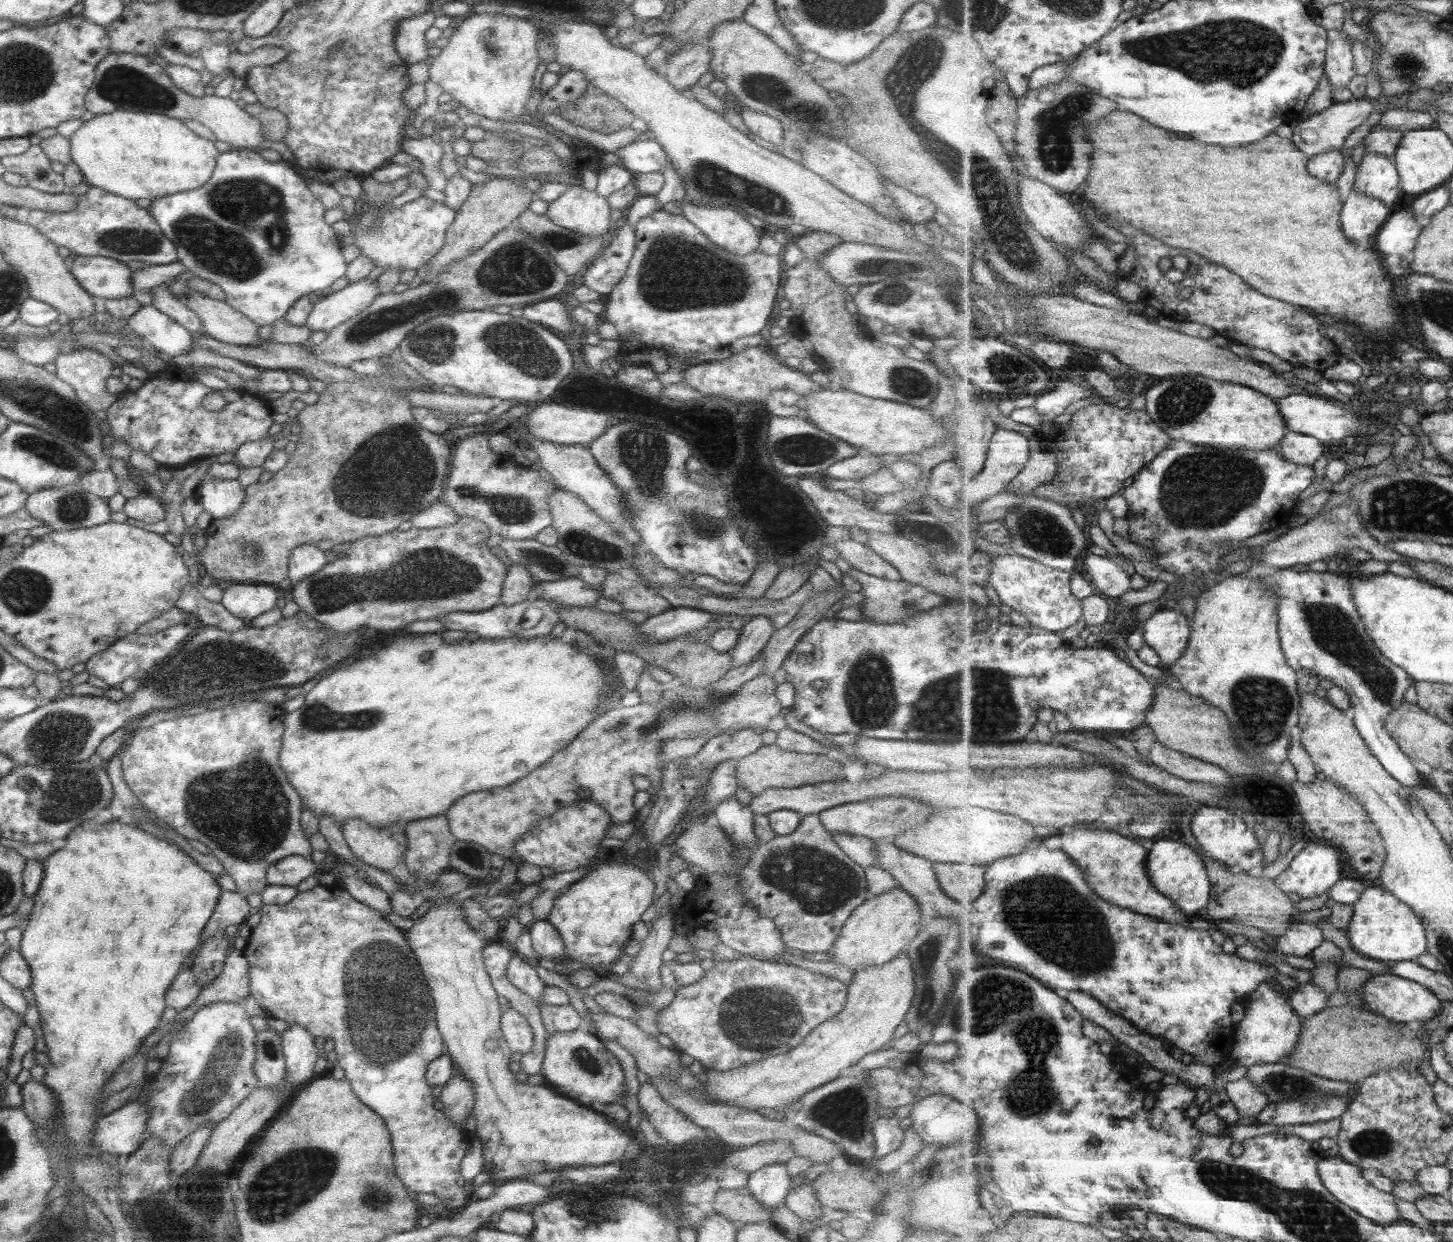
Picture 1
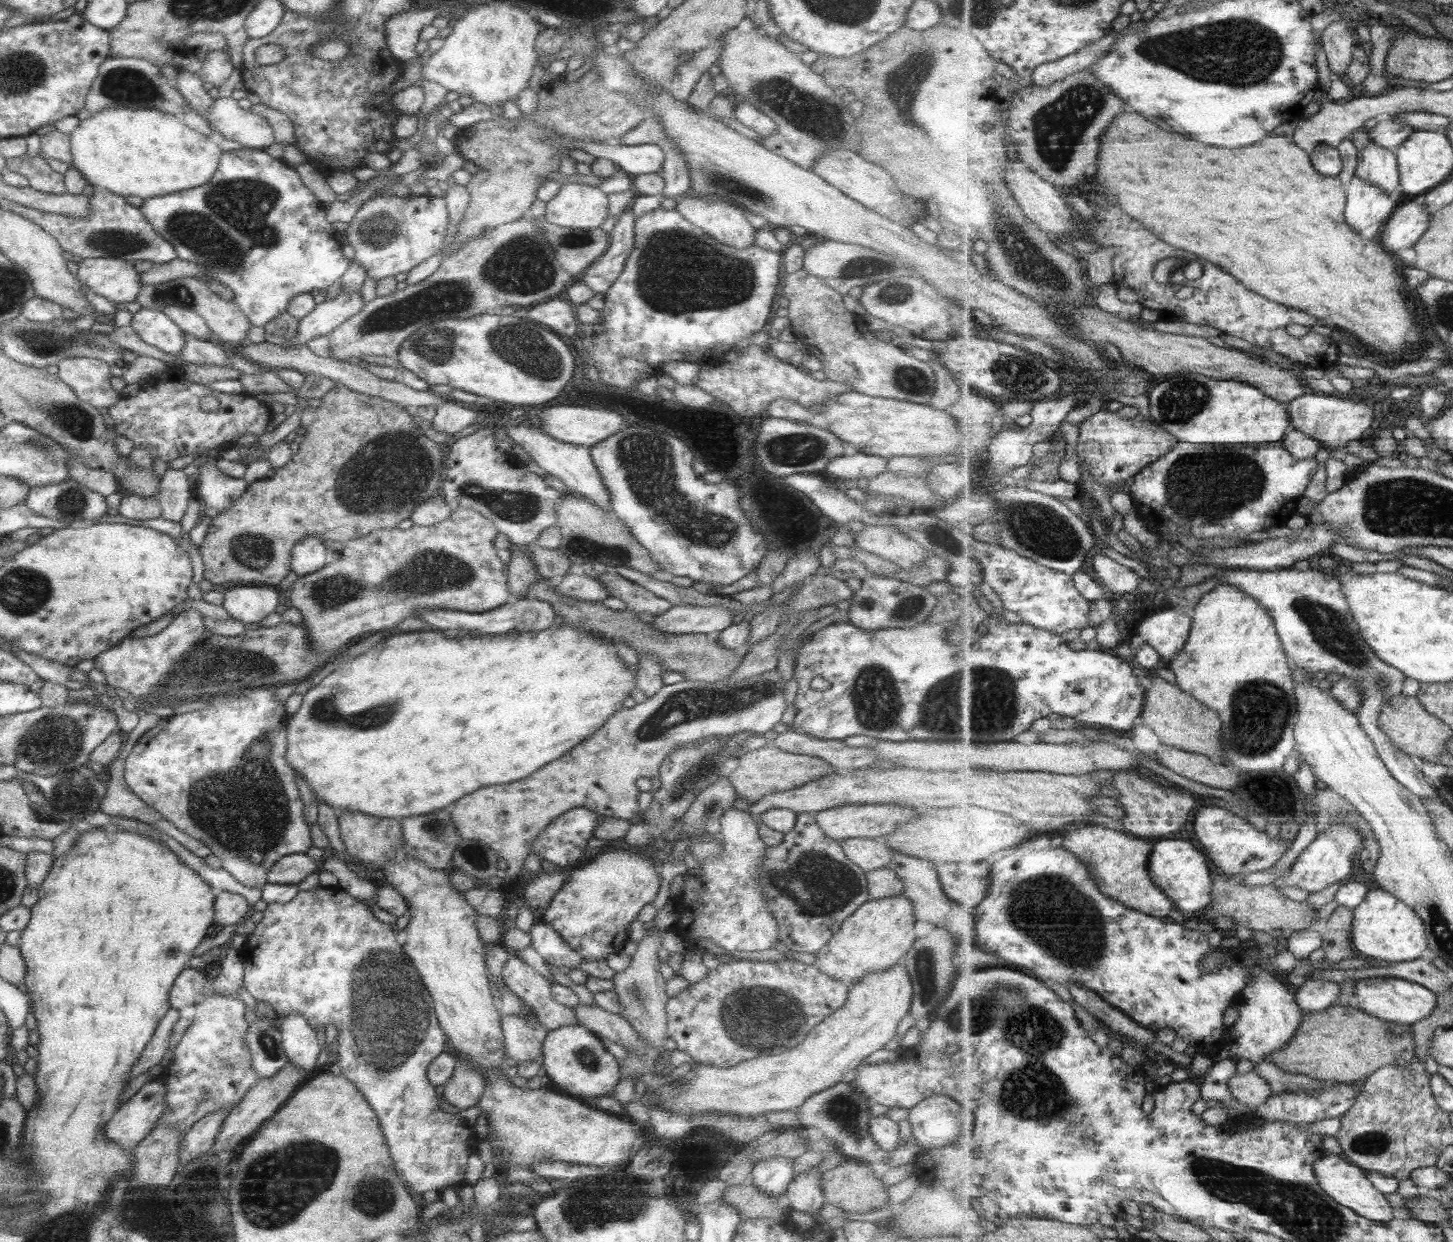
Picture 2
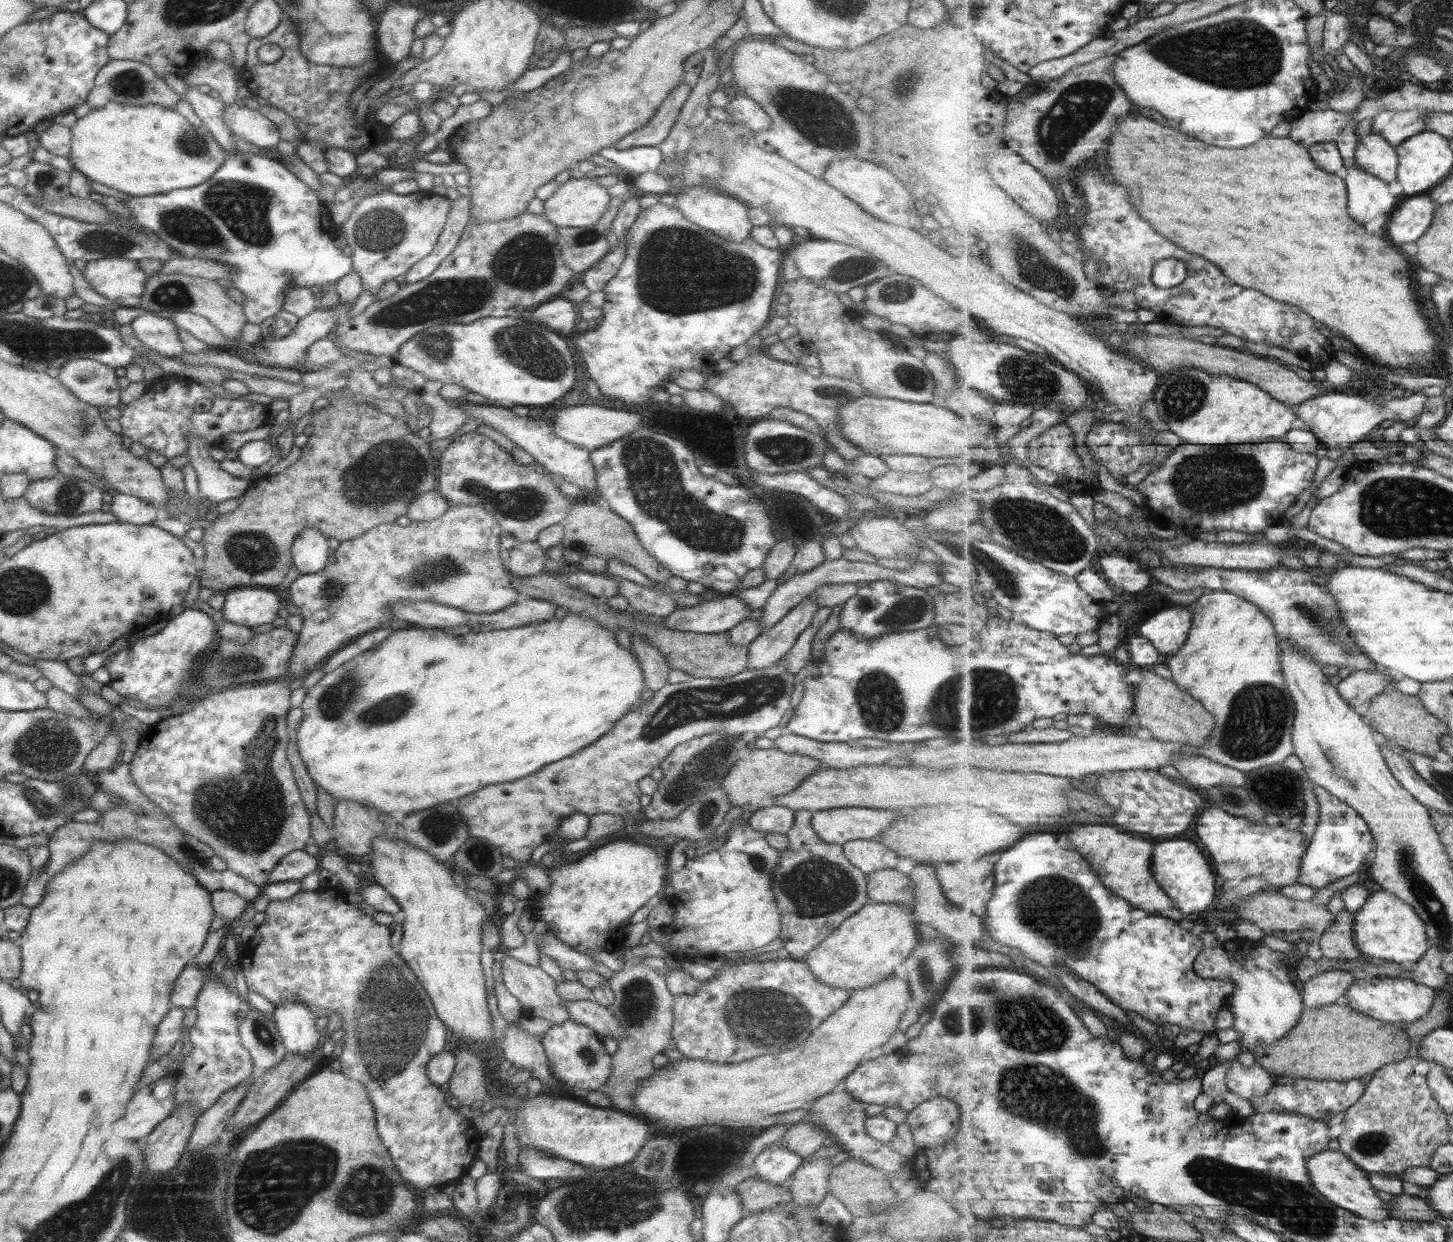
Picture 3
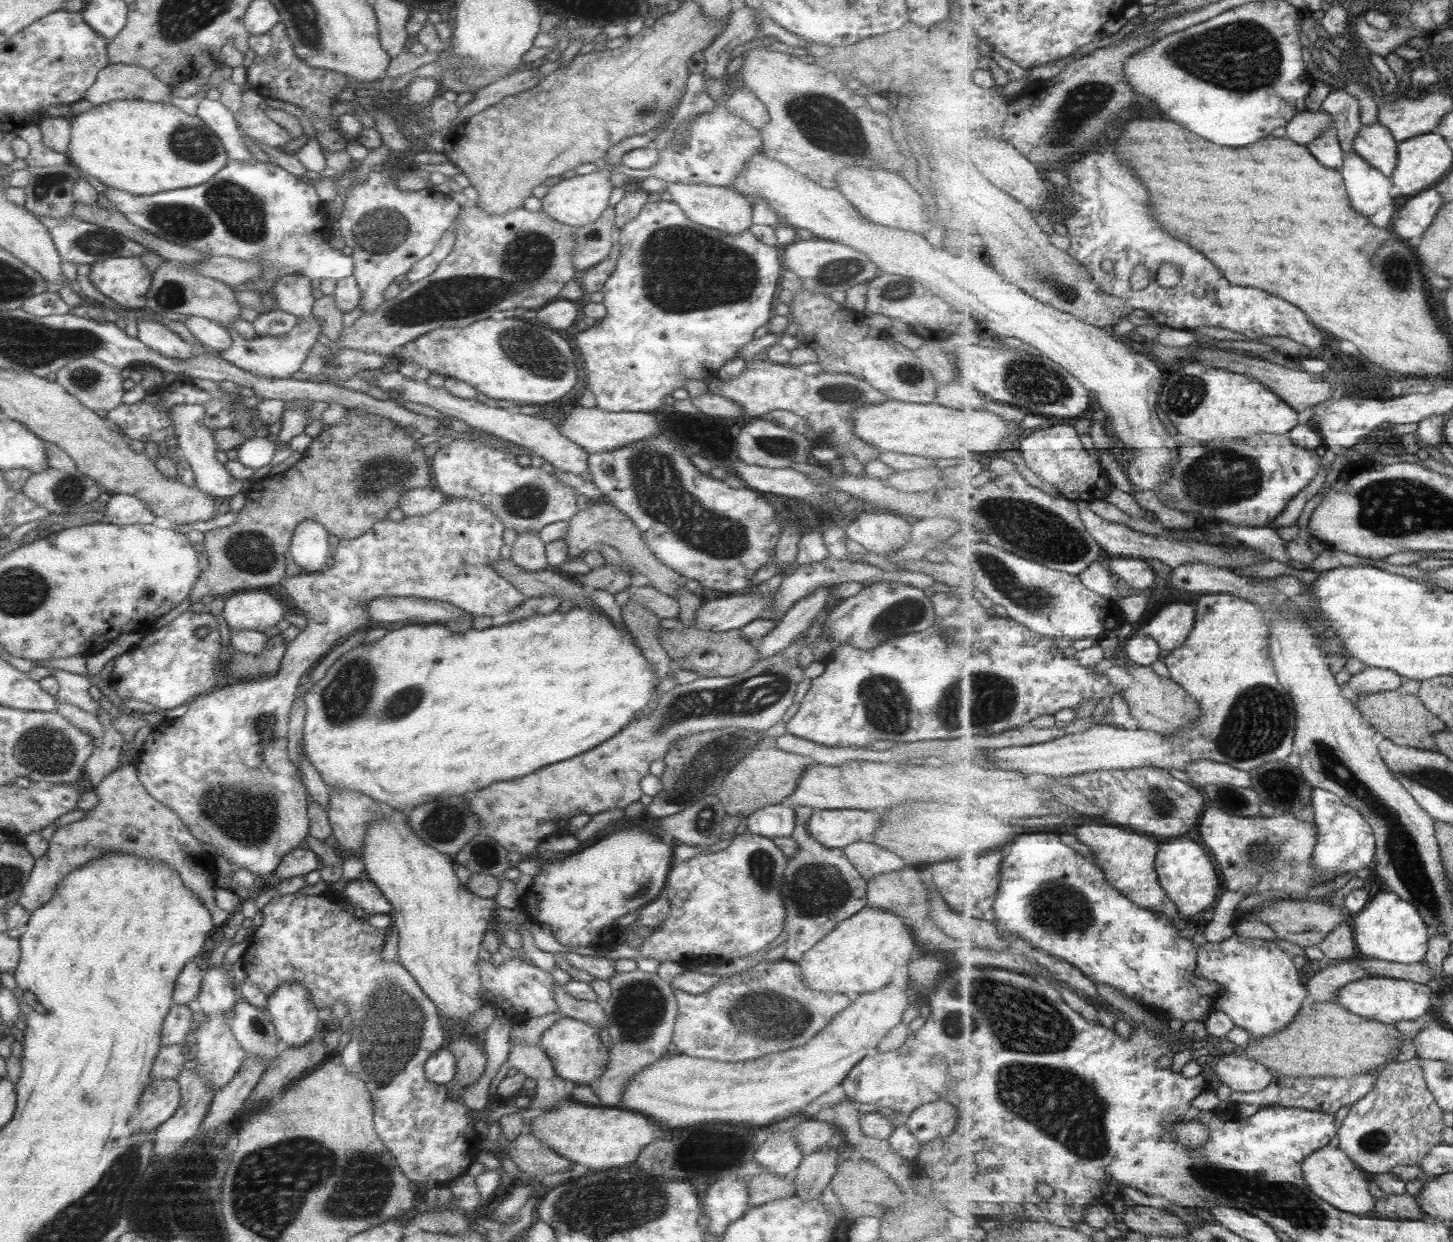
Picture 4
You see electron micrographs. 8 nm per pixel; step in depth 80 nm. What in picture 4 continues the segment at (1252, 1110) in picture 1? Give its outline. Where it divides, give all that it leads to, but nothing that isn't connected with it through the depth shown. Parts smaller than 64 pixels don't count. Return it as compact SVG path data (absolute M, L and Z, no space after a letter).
M1238 1051L1231 1055L1221 1055L1212 1067L1223 1084L1233 1091L1259 1092L1275 1078L1264 1064L1251 1060Z

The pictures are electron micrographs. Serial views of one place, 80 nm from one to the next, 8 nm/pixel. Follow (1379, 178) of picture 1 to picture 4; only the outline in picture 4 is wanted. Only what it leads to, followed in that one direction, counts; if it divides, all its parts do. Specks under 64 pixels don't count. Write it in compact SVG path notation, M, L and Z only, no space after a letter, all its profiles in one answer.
M1376 122L1371 126L1362 126L1353 148L1377 170L1390 179L1398 167L1398 140L1385 124Z

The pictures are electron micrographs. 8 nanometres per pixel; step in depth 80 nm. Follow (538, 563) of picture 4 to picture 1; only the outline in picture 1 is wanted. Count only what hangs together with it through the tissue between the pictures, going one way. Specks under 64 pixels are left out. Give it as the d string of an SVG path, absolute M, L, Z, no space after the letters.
M509 565L502 580L499 605L511 606L531 599L534 585L534 580L525 568Z

